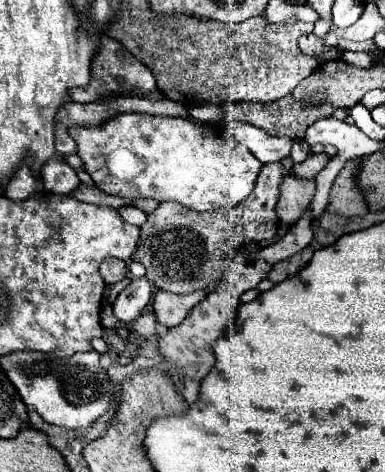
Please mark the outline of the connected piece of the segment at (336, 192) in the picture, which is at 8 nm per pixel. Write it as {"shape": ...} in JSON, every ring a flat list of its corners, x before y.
{"shape":[[359,160,347,162,347,166,337,174,329,192,329,204,325,212,347,216,347,218,365,216,369,212,363,198,359,198,359,190,355,190,355,182,353,182,357,162]]}

